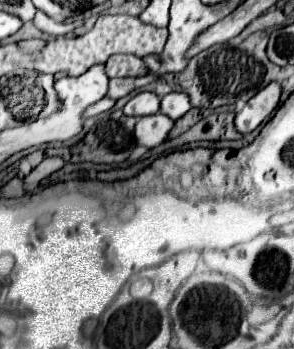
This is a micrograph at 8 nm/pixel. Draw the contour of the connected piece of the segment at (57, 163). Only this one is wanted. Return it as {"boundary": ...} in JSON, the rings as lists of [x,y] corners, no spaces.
{"boundary":[[[55,156],[55,158],[43,158],[41,162],[39,162],[39,166],[35,166],[23,180],[25,180],[25,184],[27,186],[37,186],[43,178],[47,178],[47,176],[51,176],[55,170],[59,170],[61,166],[63,166],[65,162],[63,162],[63,158],[59,158],[59,156]]]}

